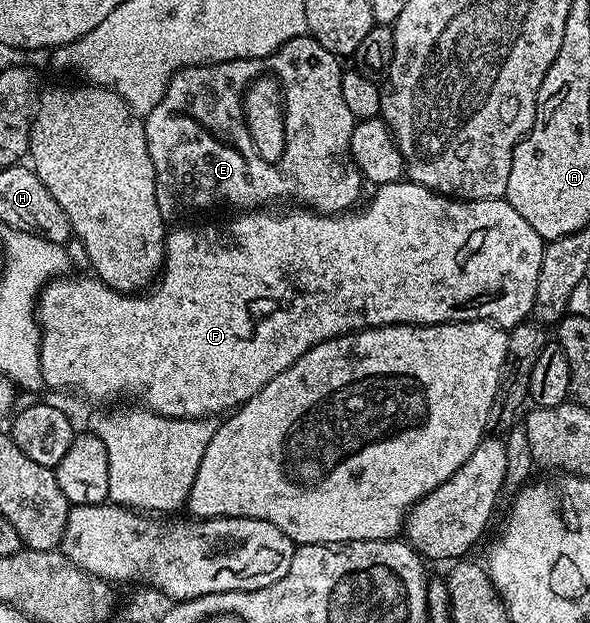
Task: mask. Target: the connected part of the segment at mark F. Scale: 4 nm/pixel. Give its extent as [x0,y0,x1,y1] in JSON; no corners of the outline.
[37,179,545,420]

